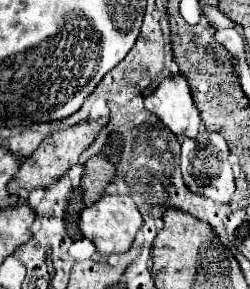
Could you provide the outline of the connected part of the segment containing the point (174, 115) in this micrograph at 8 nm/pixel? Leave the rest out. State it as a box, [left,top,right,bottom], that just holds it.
[144,75,200,139]

